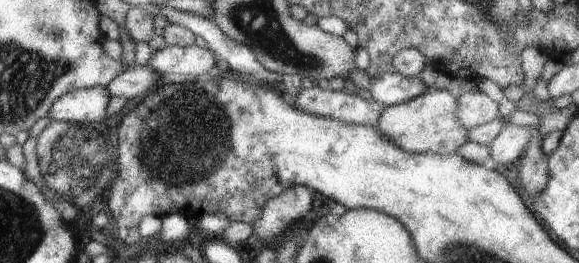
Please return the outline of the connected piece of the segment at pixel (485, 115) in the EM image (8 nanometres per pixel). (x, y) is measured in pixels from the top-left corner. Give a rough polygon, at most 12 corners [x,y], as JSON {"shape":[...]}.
{"shape":[[476,89],[458,100],[470,130],[500,116],[499,104]]}

